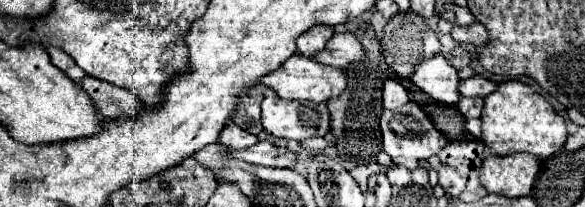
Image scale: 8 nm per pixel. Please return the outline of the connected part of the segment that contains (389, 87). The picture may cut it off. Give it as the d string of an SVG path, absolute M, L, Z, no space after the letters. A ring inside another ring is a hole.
M388 79L382 89L382 101L386 109L400 109L410 101L406 87L398 79Z

